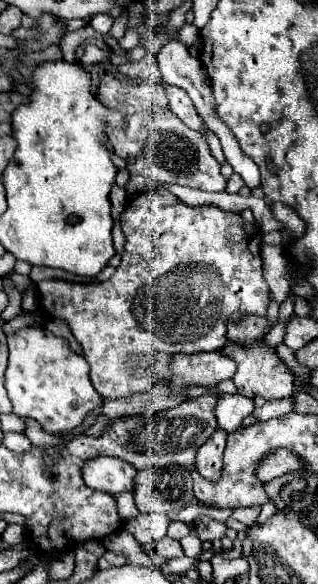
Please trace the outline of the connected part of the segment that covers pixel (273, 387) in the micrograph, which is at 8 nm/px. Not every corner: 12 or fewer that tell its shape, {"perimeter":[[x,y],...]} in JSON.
{"perimeter":[[228,342],[238,394],[290,398],[294,376],[274,348]]}

